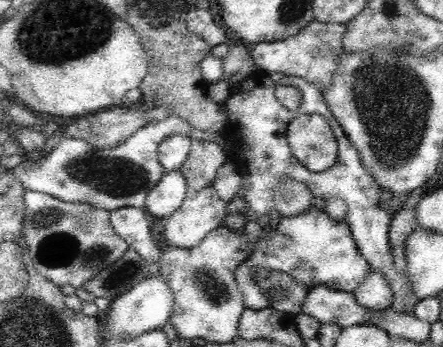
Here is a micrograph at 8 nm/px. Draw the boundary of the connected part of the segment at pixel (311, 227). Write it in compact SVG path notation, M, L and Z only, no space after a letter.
M310 205L298 215L281 217L278 225L273 228L264 226L252 255L238 265L234 276L245 308L260 311L268 306L268 298L255 281L260 274L290 274L307 289L326 287L354 293L360 285L364 285L370 270L370 264L358 251L347 218L336 221L328 212Z

